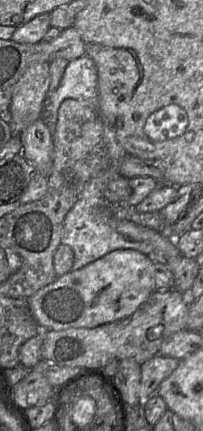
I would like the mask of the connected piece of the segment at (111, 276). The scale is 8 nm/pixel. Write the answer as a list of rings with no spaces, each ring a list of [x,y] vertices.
[[[116,250],[81,269],[58,276],[54,282],[38,290],[27,301],[41,330],[94,328],[129,317],[155,290],[153,259],[135,250]]]

